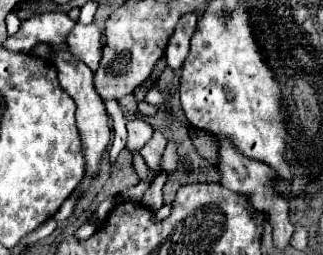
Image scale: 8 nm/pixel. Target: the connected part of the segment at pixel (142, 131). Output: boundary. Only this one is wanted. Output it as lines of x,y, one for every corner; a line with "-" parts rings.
136,119
136,123
126,123
127,133
128,133
128,146
131,151
139,152
146,143
148,139
152,137
154,129
142,121
142,119

